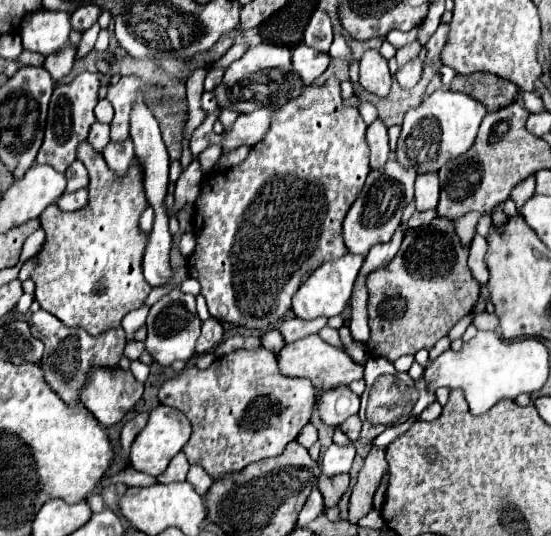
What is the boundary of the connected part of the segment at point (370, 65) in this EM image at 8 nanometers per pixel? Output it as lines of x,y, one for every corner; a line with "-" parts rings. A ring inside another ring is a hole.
367,50
361,56
361,72
359,84
377,96
387,96
391,88
391,72
387,60
379,54
379,50

